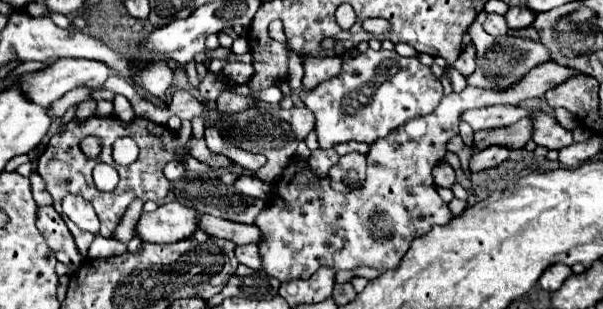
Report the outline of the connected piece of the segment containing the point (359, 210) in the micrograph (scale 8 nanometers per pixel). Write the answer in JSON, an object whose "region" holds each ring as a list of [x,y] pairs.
{"region":[[[546,62],[530,70],[506,92],[466,86],[458,94],[452,92],[450,96],[444,96],[434,114],[422,118],[426,122],[426,132],[418,136],[418,140],[408,138],[406,142],[398,142],[380,138],[370,146],[368,176],[354,200],[350,200],[348,194],[332,190],[330,178],[318,178],[308,162],[298,160],[296,156],[290,158],[282,170],[282,178],[272,188],[278,190],[278,198],[272,198],[272,202],[268,202],[270,206],[266,206],[254,222],[262,234],[266,234],[266,238],[258,242],[262,268],[280,282],[296,278],[308,280],[320,266],[330,266],[334,270],[370,266],[380,272],[396,268],[414,238],[428,234],[436,224],[448,224],[452,220],[448,204],[436,192],[432,170],[448,152],[448,140],[458,134],[460,114],[468,108],[520,104],[526,98],[544,96],[546,90],[572,78],[572,74],[580,72],[570,66]]]}

